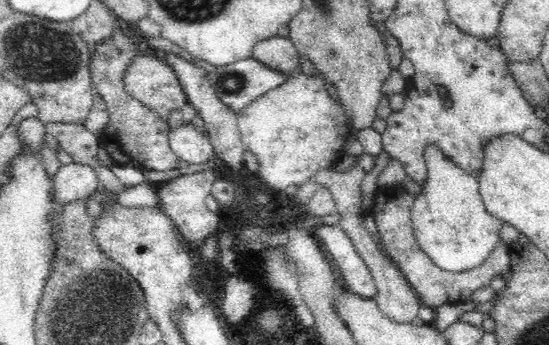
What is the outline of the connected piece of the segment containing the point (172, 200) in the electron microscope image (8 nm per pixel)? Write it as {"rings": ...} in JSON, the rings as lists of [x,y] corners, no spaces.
{"rings":[[[203,171],[203,173],[193,173],[193,175],[179,175],[171,181],[167,181],[161,189],[159,189],[159,199],[161,205],[159,209],[175,223],[175,227],[179,229],[179,233],[183,233],[183,237],[191,243],[191,247],[201,245],[209,235],[217,233],[219,221],[221,221],[221,213],[211,213],[205,205],[205,199],[211,195],[213,183],[219,179],[219,175],[215,171]]]}

